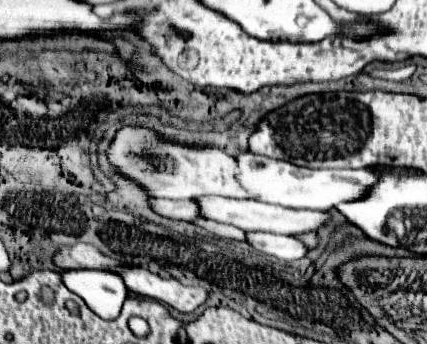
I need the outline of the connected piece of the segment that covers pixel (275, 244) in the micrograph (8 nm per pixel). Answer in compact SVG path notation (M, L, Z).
M246 233L246 241L260 253L276 257L280 261L296 261L306 255L306 247L296 237L274 233Z

